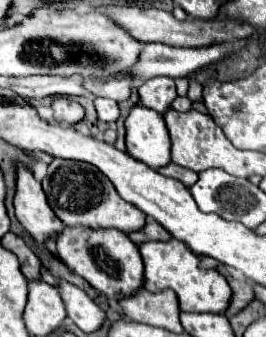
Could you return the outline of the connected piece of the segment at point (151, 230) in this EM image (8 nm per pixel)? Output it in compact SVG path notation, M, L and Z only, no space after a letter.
M152 220L152 222L146 222L146 226L144 226L142 230L130 234L130 240L136 242L136 244L144 244L144 242L150 242L150 240L168 242L170 238L172 238L170 232L168 232L164 226L160 226L158 222L154 222L154 220Z

